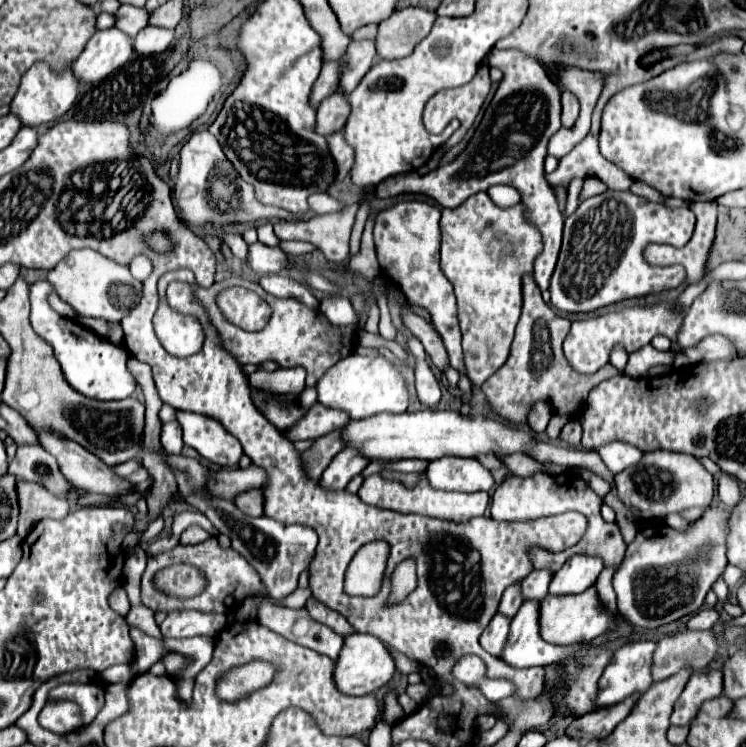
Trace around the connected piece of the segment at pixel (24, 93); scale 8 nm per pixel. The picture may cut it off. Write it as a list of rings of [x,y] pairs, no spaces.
[[[37,62],[31,70],[23,74],[19,90],[11,102],[11,114],[15,114],[21,120],[21,126],[31,126],[31,128],[55,122],[73,106],[77,98],[77,88],[79,82],[75,82],[71,68],[67,68],[63,74],[55,74],[45,62]]]

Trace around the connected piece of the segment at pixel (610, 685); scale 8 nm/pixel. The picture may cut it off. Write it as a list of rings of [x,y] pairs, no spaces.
[[[627,642],[625,646],[621,646],[615,654],[613,660],[609,662],[609,666],[605,668],[605,672],[599,678],[599,690],[597,690],[597,698],[595,698],[595,706],[593,710],[599,708],[609,708],[615,706],[619,702],[623,702],[625,698],[629,698],[631,694],[639,694],[645,692],[653,680],[651,680],[651,654],[655,650],[655,642]]]

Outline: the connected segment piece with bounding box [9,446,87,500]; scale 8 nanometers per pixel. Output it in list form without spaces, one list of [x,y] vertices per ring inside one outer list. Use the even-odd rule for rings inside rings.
[[[41,446],[17,448],[17,456],[13,458],[13,462],[9,462],[9,472],[17,476],[17,480],[41,484],[43,488],[47,488],[51,494],[59,498],[75,500],[87,494],[87,490],[81,490],[65,480],[65,476],[59,472],[57,460]]]

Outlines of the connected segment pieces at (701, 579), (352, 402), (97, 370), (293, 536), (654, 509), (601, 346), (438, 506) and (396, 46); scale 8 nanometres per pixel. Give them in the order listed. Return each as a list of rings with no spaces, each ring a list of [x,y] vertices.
[[[709,506],[685,532],[669,528],[667,524],[639,530],[635,540],[627,546],[625,560],[613,574],[619,614],[633,626],[653,630],[697,612],[727,566],[729,516],[729,510]]]
[[[351,354],[349,358],[331,366],[319,378],[315,388],[317,388],[317,402],[319,404],[323,404],[327,408],[343,410],[343,412],[349,414],[351,420],[361,420],[361,418],[367,418],[367,416],[373,416],[373,414],[381,414],[381,412],[401,414],[409,406],[403,376],[393,366],[393,362],[387,360],[385,356],[369,358],[369,356]]]
[[[35,282],[31,286],[31,326],[53,348],[55,358],[61,364],[65,380],[71,384],[71,388],[95,400],[129,398],[137,388],[137,380],[131,378],[125,366],[129,358],[127,352],[115,346],[113,342],[99,338],[93,330],[87,330],[83,324],[55,314],[55,310],[47,306],[47,292],[53,292],[49,282]]]
[[[163,452],[163,458],[173,468],[179,490],[187,498],[187,504],[201,510],[221,534],[227,534],[231,538],[231,548],[235,548],[241,556],[245,556],[247,562],[257,570],[257,574],[261,576],[267,588],[269,598],[273,598],[275,602],[281,602],[285,596],[289,596],[297,588],[299,574],[305,568],[309,568],[309,562],[317,546],[317,534],[307,526],[299,526],[299,524],[283,526],[281,522],[275,522],[265,516],[259,516],[259,518],[245,516],[237,506],[233,506],[231,500],[211,498],[203,490],[209,478],[209,470],[201,466],[199,460],[185,458],[185,456],[167,456],[165,452]]]
[[[655,450],[645,452],[637,466],[631,466],[615,476],[615,484],[619,490],[621,502],[639,518],[665,518],[667,514],[681,512],[685,508],[707,508],[715,494],[713,476],[703,468],[699,460],[689,454],[669,452],[669,450]]]
[[[661,302],[649,308],[623,308],[623,310],[599,316],[599,318],[579,320],[571,324],[563,350],[567,354],[567,360],[571,360],[571,366],[575,366],[575,370],[579,370],[581,374],[593,374],[595,370],[605,366],[617,344],[621,344],[627,354],[633,354],[635,350],[647,346],[657,334],[669,336],[673,342],[673,350],[681,350],[675,342],[675,334],[679,332],[679,324],[683,322],[683,316],[685,314],[677,314],[671,304]]]
[[[373,474],[369,478],[365,478],[365,482],[359,488],[359,498],[375,508],[381,510],[395,510],[401,514],[421,514],[421,516],[429,516],[429,518],[439,518],[439,520],[451,520],[451,522],[469,522],[471,518],[477,518],[485,512],[487,504],[489,504],[489,496],[487,492],[475,492],[475,494],[465,494],[465,492],[445,492],[445,490],[435,490],[429,486],[427,478],[421,480],[421,484],[413,490],[407,490],[403,484],[391,482],[381,478],[379,474]]]
[[[403,8],[393,12],[377,26],[377,58],[393,60],[411,54],[411,50],[429,34],[435,18],[435,12],[423,8]]]

